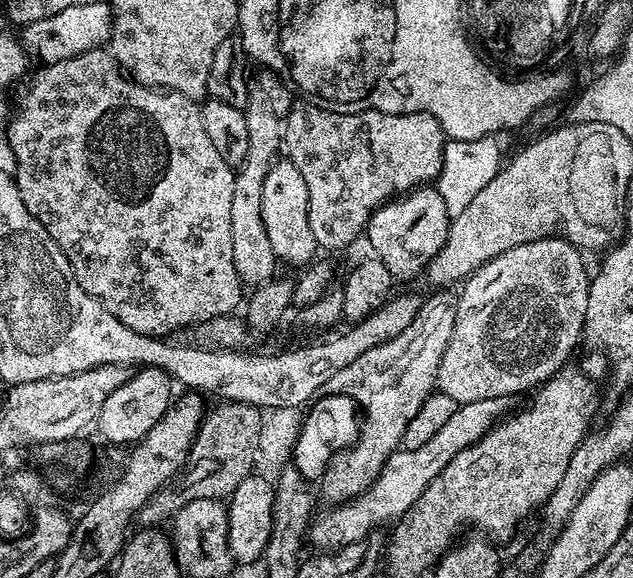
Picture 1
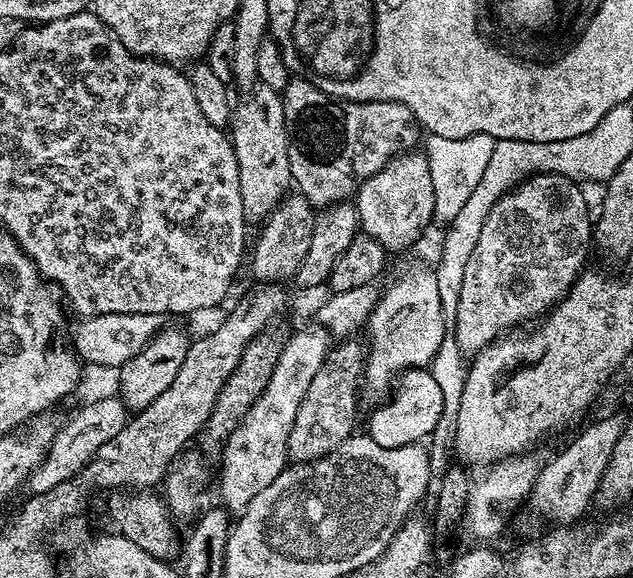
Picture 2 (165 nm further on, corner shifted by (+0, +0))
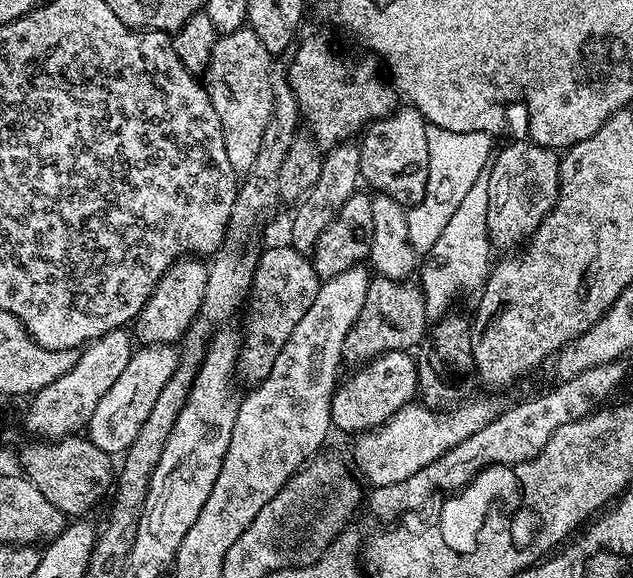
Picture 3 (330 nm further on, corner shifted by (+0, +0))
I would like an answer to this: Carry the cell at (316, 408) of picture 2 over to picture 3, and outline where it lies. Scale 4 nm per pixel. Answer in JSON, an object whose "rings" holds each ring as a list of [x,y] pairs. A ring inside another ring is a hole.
{"rings":[[[373,277],[368,284],[366,300],[362,302],[358,319],[346,334],[343,343],[344,360],[368,363],[374,357],[386,352],[411,351],[423,343],[428,332],[429,320],[426,314],[424,291],[419,285],[409,281]]]}

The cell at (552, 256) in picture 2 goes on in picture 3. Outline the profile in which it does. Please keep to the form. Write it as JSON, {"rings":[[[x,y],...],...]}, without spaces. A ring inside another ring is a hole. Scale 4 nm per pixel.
{"rings":[[[521,138],[495,153],[487,174],[486,226],[493,249],[519,249],[538,230],[560,196],[560,156],[555,148],[544,148]]]}

